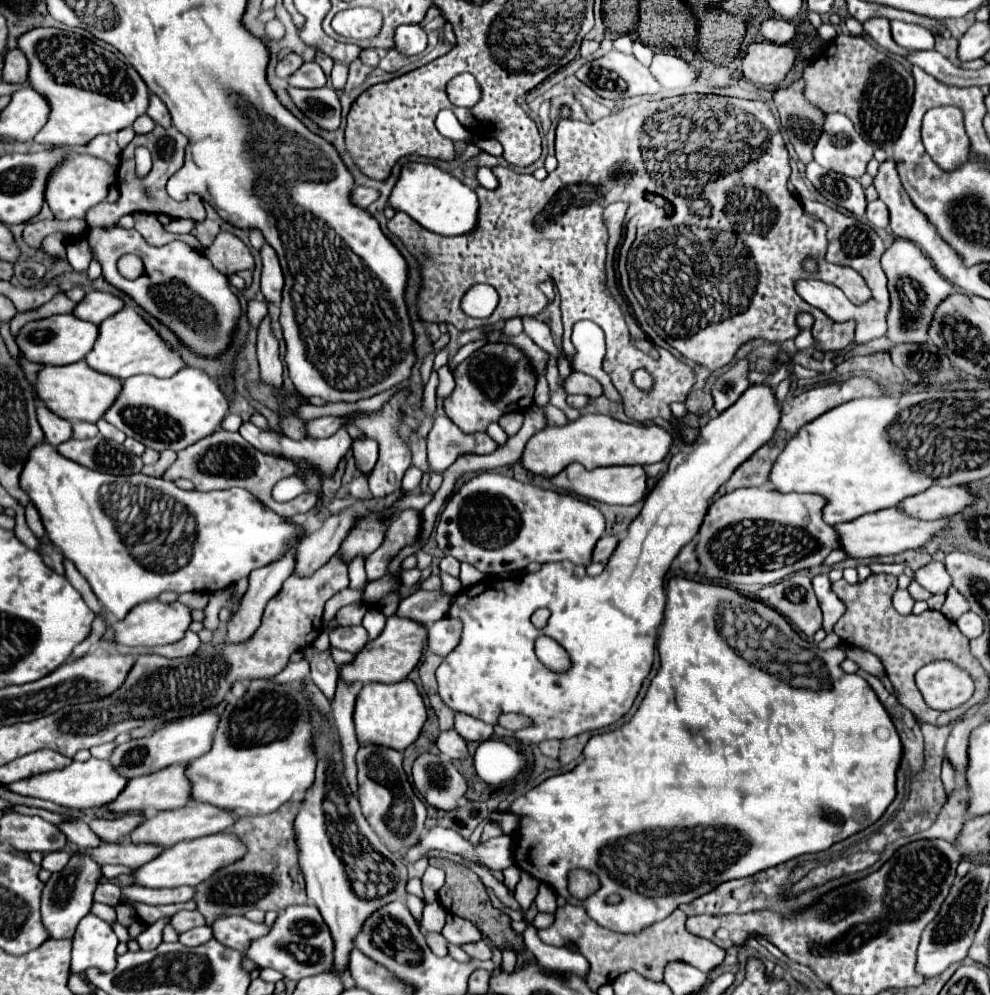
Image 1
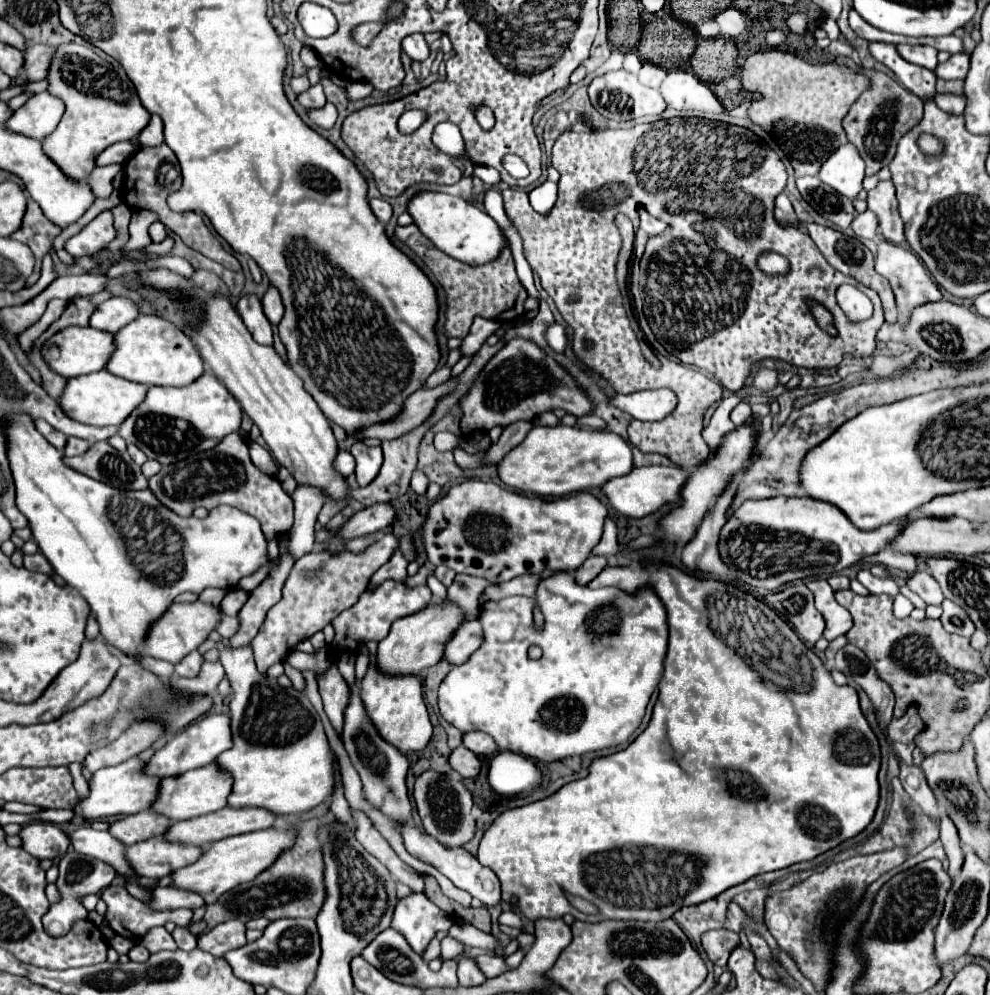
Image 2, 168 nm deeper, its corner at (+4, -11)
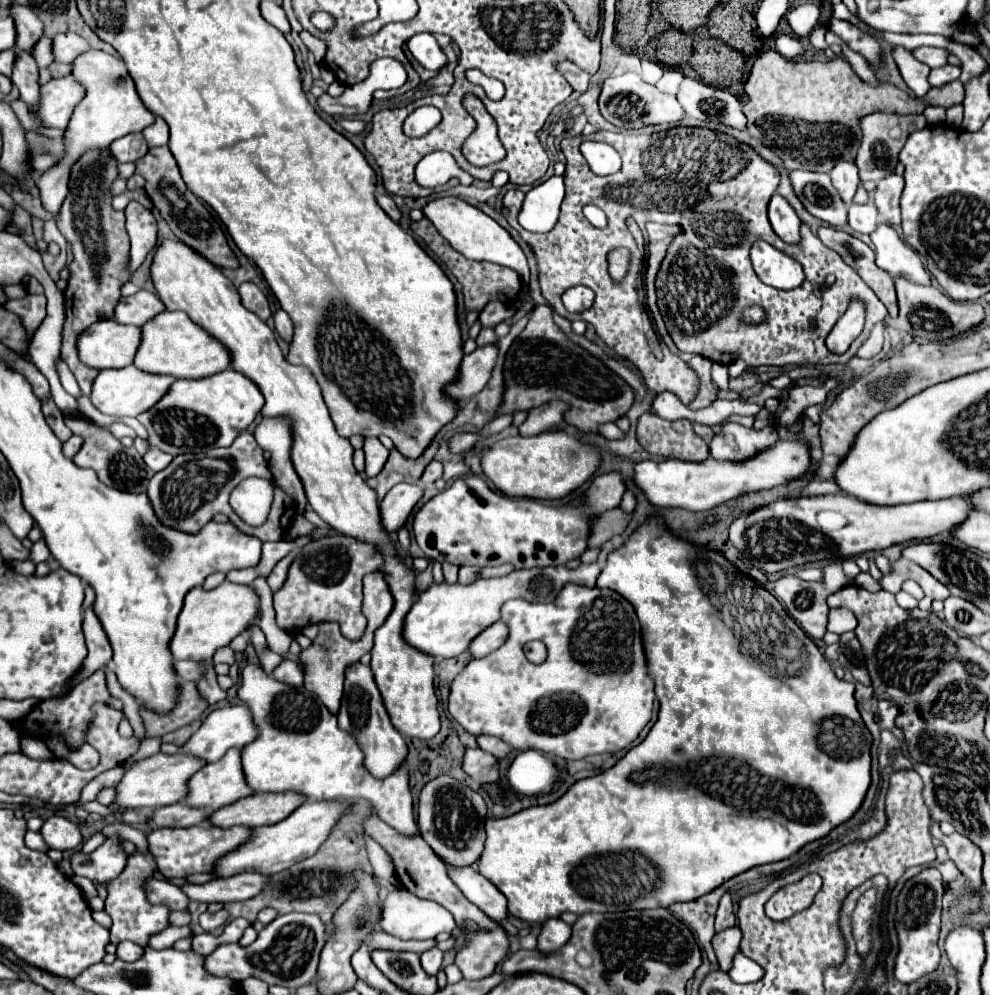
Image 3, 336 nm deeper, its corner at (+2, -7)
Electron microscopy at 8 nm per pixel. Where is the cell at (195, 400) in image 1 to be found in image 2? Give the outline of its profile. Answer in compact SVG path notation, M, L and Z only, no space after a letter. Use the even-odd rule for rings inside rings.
M209 371L187 387L151 387L145 401L121 423L119 435L135 443L161 465L213 449L223 437L239 431L243 409L229 389Z

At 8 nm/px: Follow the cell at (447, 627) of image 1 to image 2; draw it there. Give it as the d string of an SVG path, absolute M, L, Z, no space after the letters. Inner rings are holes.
M467 619L447 643L445 659L453 665L459 665L479 649L479 643L483 643L483 631L479 619Z

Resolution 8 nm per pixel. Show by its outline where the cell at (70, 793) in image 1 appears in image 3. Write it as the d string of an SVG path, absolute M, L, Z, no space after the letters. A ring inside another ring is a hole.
M157 753L147 759L133 761L129 767L125 767L121 781L115 785L113 805L121 809L157 809L163 805L179 803L187 793L187 779L195 773L195 769L201 769L203 765L205 763L197 761L195 757L183 757L181 753Z

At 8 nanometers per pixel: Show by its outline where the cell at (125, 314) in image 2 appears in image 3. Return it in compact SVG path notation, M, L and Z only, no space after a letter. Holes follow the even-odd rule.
M141 289L131 297L119 299L119 303L115 305L115 311L113 311L113 319L123 325L141 327L145 321L149 321L149 317L155 317L163 309L165 309L165 305L161 303L161 299L155 293Z

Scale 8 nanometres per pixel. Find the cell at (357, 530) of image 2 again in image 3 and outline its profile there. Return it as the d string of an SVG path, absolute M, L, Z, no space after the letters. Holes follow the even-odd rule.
M399 483L395 485L381 501L381 525L385 531L397 531L399 527L405 525L413 505L421 499L423 489L419 485L409 485L409 483Z

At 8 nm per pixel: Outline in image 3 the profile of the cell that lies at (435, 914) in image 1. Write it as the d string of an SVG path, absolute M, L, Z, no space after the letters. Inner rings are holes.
M437 947L421 953L421 965L429 975L437 975L437 971L441 969L441 961L443 961L443 951Z

